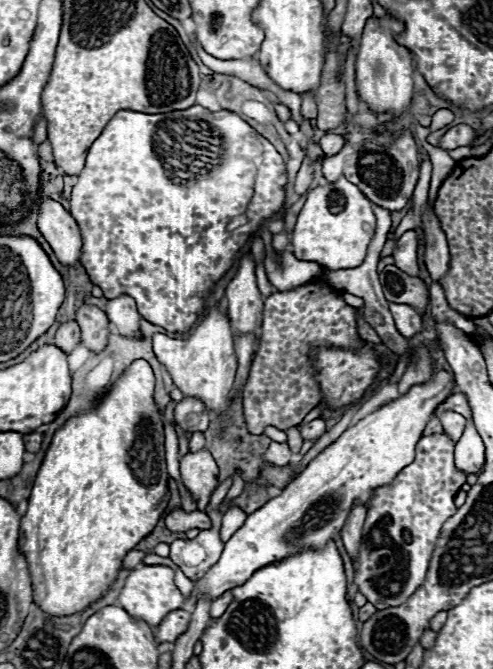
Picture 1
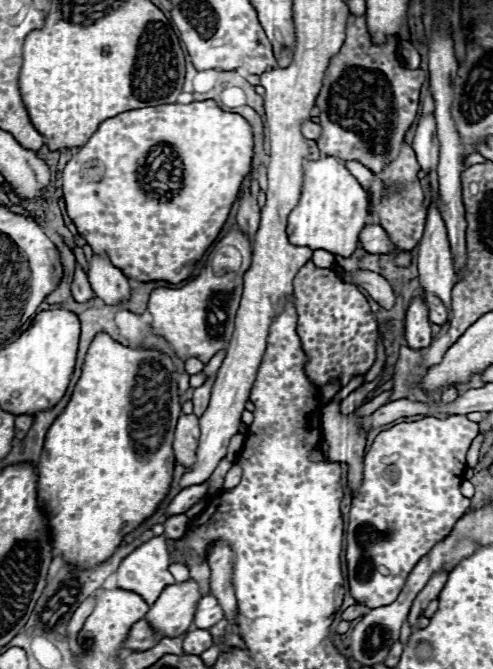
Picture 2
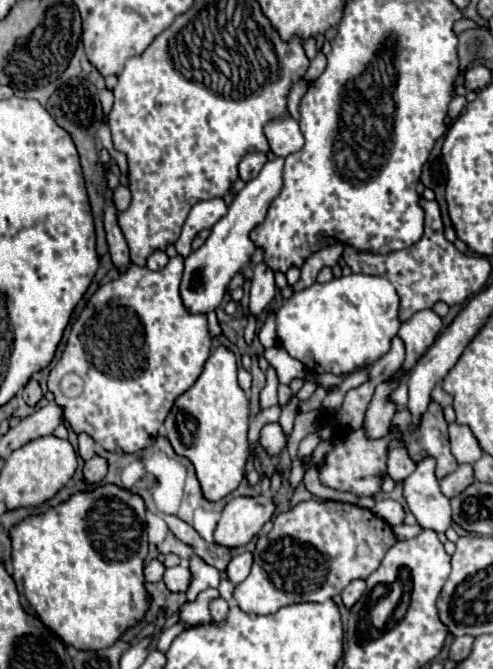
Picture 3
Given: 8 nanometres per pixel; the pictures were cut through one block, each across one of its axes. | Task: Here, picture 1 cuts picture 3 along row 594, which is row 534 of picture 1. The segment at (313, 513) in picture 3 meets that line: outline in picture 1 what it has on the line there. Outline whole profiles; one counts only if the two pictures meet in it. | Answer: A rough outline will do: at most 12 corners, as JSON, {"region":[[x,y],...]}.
{"region":[[454,374],[348,428],[246,518],[188,600],[342,530],[414,460]]}

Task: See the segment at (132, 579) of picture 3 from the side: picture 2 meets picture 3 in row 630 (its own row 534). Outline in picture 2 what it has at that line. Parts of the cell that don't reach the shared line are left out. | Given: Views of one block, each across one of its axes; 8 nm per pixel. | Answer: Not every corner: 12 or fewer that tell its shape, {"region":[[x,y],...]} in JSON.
{"region":[[94,336],[38,462],[92,568],[172,482],[174,362]]}

